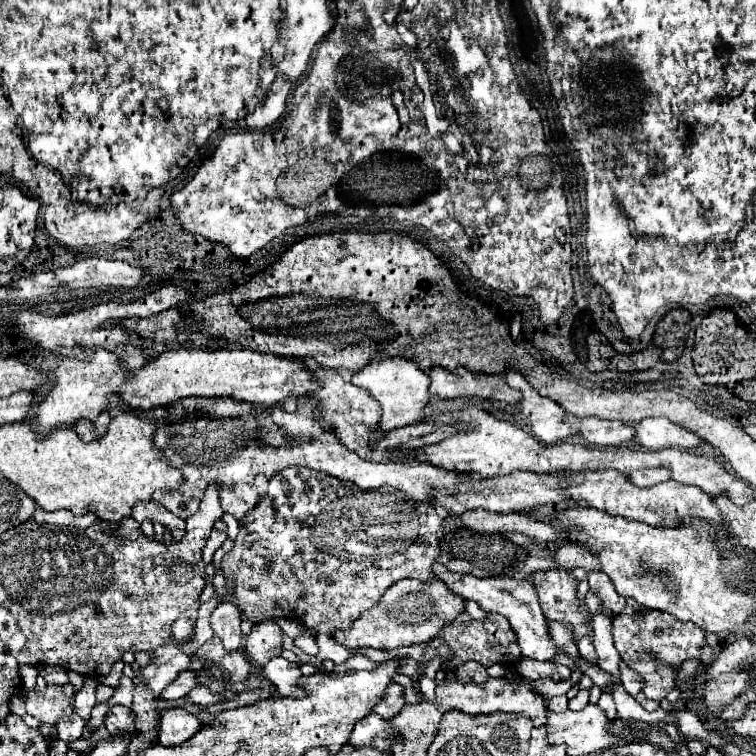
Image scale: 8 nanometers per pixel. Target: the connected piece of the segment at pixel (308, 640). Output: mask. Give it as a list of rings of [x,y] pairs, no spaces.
[[[310,633],[296,637],[296,639],[294,639],[294,643],[296,643],[302,651],[306,651],[308,655],[318,655],[318,645],[316,645],[316,639],[314,639]]]

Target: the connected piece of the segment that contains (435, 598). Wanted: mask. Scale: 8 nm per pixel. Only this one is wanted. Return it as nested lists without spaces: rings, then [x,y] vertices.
[[[402,579],[394,583],[380,603],[366,611],[352,623],[348,631],[336,631],[332,637],[346,647],[374,647],[374,649],[396,649],[414,643],[428,643],[446,621],[454,621],[464,611],[464,599],[454,595],[440,579],[416,581]]]

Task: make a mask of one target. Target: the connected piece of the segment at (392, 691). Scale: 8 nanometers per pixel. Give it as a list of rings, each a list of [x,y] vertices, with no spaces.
[[[390,683],[390,687],[386,689],[386,699],[382,699],[378,707],[374,707],[374,713],[382,715],[384,719],[392,719],[394,715],[398,715],[402,705],[404,705],[404,687],[398,683]]]

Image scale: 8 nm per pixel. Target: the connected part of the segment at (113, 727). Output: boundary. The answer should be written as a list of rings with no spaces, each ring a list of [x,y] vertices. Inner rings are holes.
[[[112,705],[108,709],[108,713],[104,715],[104,727],[110,735],[116,735],[116,733],[132,733],[134,731],[134,715],[130,713],[128,707],[122,707],[122,705]]]

